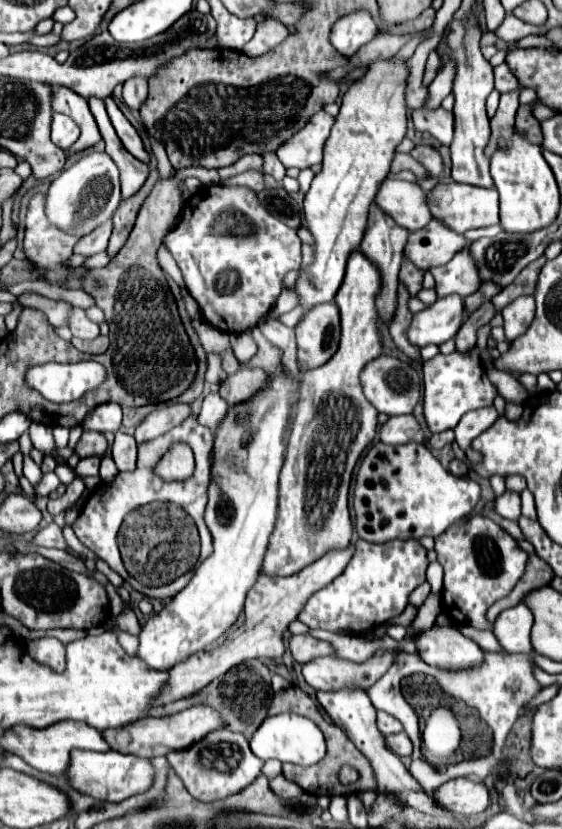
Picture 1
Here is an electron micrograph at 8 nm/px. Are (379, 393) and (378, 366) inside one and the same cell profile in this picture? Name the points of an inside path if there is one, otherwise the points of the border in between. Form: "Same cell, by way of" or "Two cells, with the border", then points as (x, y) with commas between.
Same cell, by way of (377, 379)

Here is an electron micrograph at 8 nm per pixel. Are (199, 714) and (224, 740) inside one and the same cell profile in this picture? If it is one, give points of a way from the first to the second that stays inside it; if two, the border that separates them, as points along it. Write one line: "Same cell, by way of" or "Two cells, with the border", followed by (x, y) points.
Two cells, with the border (166, 756), (172, 751), (187, 749), (194, 743), (204, 739), (206, 735), (226, 727)

